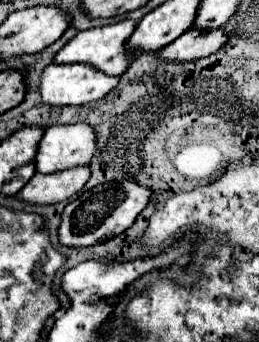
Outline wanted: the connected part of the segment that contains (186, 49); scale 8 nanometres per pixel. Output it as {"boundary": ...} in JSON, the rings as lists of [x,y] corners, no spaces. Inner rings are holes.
{"boundary":[[[196,28],[186,30],[176,42],[160,50],[164,60],[198,60],[218,52],[228,42],[228,34],[222,28],[212,32],[200,32]]]}

